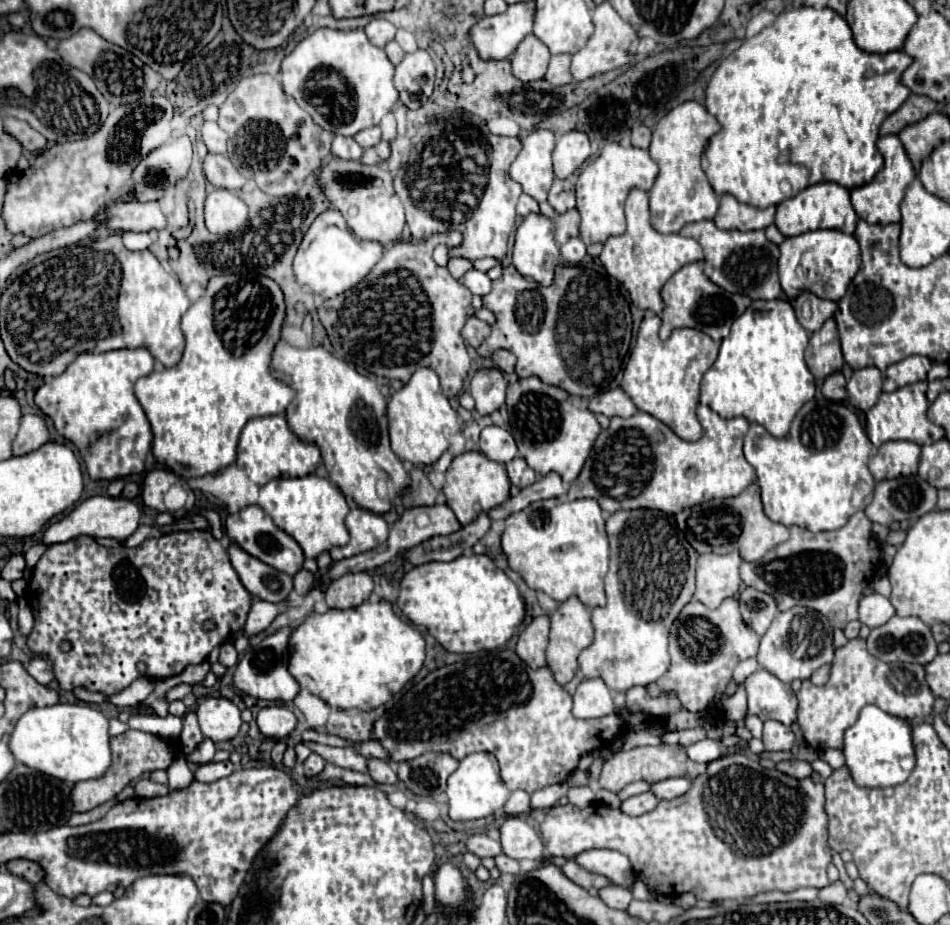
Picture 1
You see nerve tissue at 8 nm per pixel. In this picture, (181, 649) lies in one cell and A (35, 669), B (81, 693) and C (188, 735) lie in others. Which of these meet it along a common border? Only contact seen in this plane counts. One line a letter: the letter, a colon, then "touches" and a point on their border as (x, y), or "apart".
A: touches (49, 661)
B: touches (90, 690)
C: apart

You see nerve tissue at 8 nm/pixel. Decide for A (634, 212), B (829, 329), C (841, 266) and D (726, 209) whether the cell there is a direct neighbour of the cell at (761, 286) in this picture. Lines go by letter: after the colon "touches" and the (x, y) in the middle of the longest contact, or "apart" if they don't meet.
A: touches (695, 240)
B: apart
C: touches (777, 272)
D: touches (735, 229)

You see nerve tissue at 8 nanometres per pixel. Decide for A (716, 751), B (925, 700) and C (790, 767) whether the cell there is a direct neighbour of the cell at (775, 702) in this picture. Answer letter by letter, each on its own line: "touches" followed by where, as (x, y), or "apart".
A: apart
B: touches (796, 707)
C: apart

